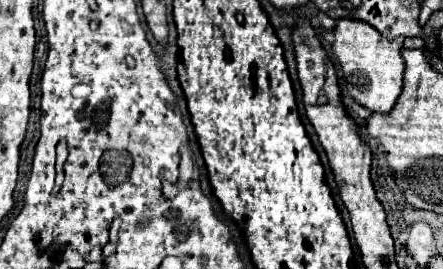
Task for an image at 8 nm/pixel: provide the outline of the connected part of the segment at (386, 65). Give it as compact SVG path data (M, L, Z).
M346 18L338 20L334 36L336 40L332 44L332 52L336 54L340 68L344 72L340 80L342 90L368 110L380 114L392 112L402 92L402 80L404 80L404 60L402 60L404 38L388 40L380 32L376 32L376 28L372 28L370 24Z

